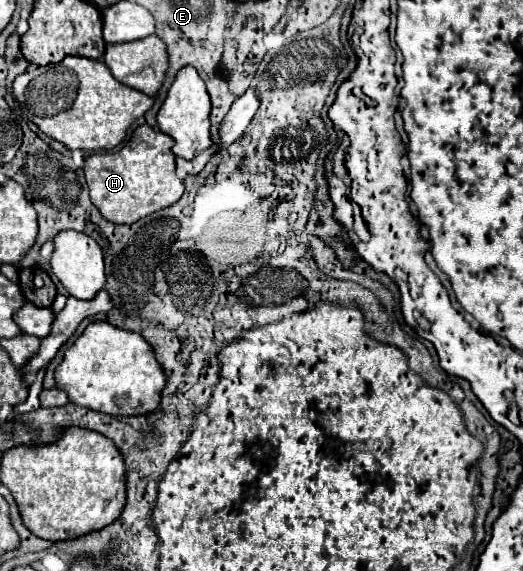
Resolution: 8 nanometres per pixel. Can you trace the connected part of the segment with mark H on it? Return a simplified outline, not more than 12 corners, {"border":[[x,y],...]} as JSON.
{"border":[[140,125],[120,151],[86,157],[90,199],[132,225],[174,205],[168,135]]}

